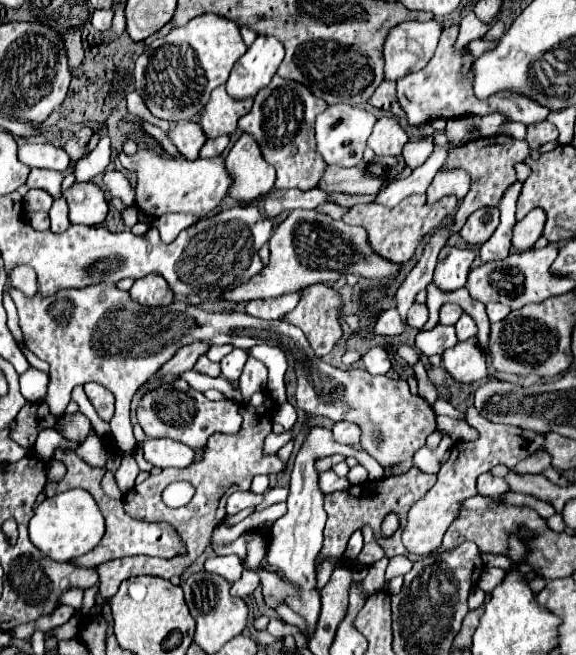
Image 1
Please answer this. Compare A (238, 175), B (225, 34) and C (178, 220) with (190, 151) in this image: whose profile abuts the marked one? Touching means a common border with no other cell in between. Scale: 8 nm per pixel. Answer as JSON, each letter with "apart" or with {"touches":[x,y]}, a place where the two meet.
{"A":"apart","B":{"touches":[181,121]},"C":"apart"}

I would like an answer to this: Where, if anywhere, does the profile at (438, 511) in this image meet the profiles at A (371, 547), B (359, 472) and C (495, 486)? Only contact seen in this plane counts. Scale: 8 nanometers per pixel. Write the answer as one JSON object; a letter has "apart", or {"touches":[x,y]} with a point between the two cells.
{"A":"apart","B":"apart","C":{"touches":[476,481]}}

